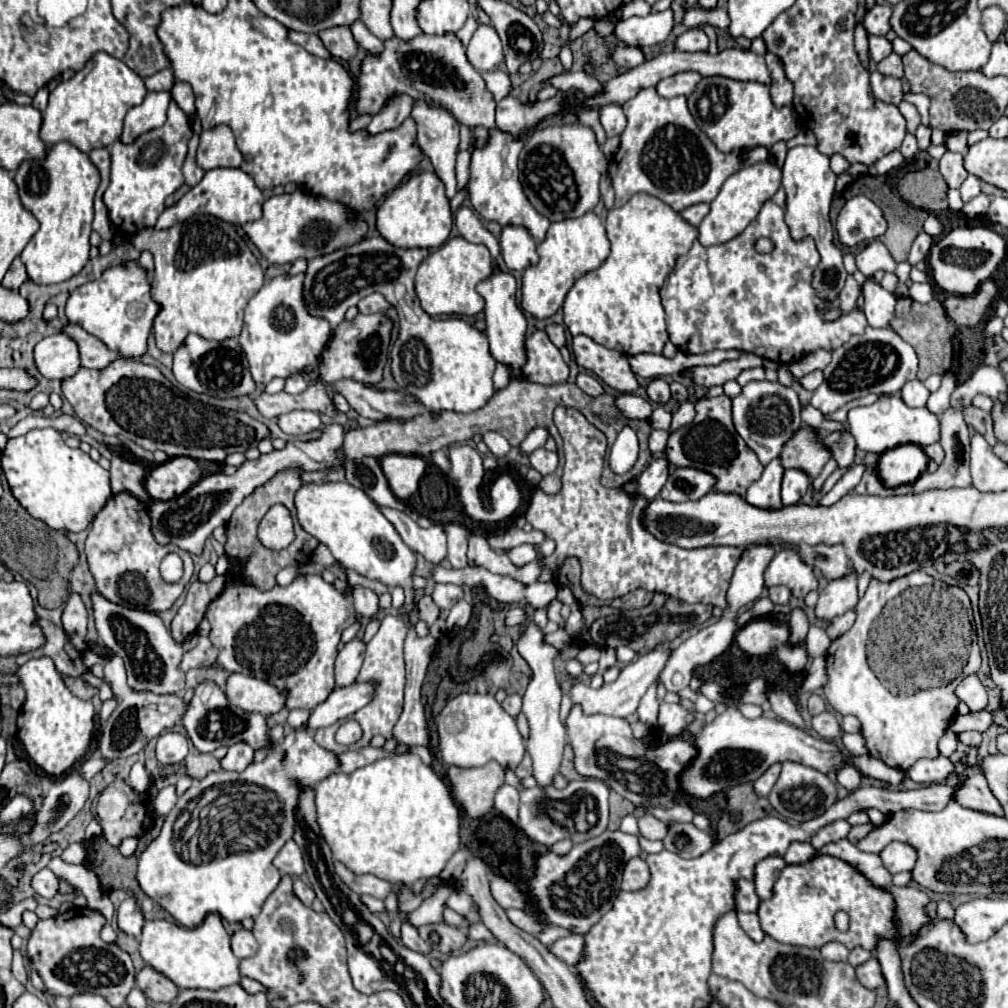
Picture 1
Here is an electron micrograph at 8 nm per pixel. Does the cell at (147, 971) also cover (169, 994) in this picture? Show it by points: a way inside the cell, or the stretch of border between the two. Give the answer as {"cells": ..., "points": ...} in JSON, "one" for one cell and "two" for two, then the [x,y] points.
{"cells":"one","points":[[157,987]]}

